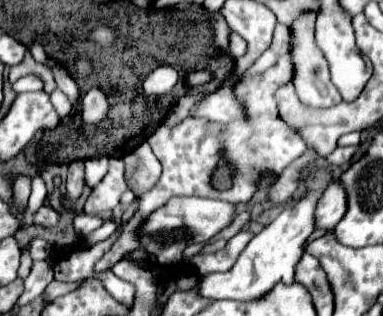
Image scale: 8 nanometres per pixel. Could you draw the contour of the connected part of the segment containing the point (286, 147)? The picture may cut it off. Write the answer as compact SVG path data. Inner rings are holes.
M284 54L272 68L268 68L262 76L248 78L238 86L240 100L246 106L246 112L250 120L246 124L228 124L220 126L210 120L194 120L186 118L178 126L158 126L156 132L150 138L152 150L156 158L162 164L162 176L158 184L146 192L140 198L140 204L134 212L134 216L124 224L120 236L114 240L110 250L94 264L94 272L106 272L112 270L122 258L126 258L130 252L140 248L140 228L148 214L162 208L172 196L199 196L203 198L220 199L232 204L246 204L250 202L252 194L256 192L256 180L266 174L274 172L276 176L306 150L306 140L292 128L288 122L280 118L278 104L276 104L276 90L284 84L290 84L294 80L294 62L290 54ZM226 150L228 162L236 166L236 182L230 190L214 190L210 186L210 176L218 164L218 152ZM228 197L228 199L223 199Z

